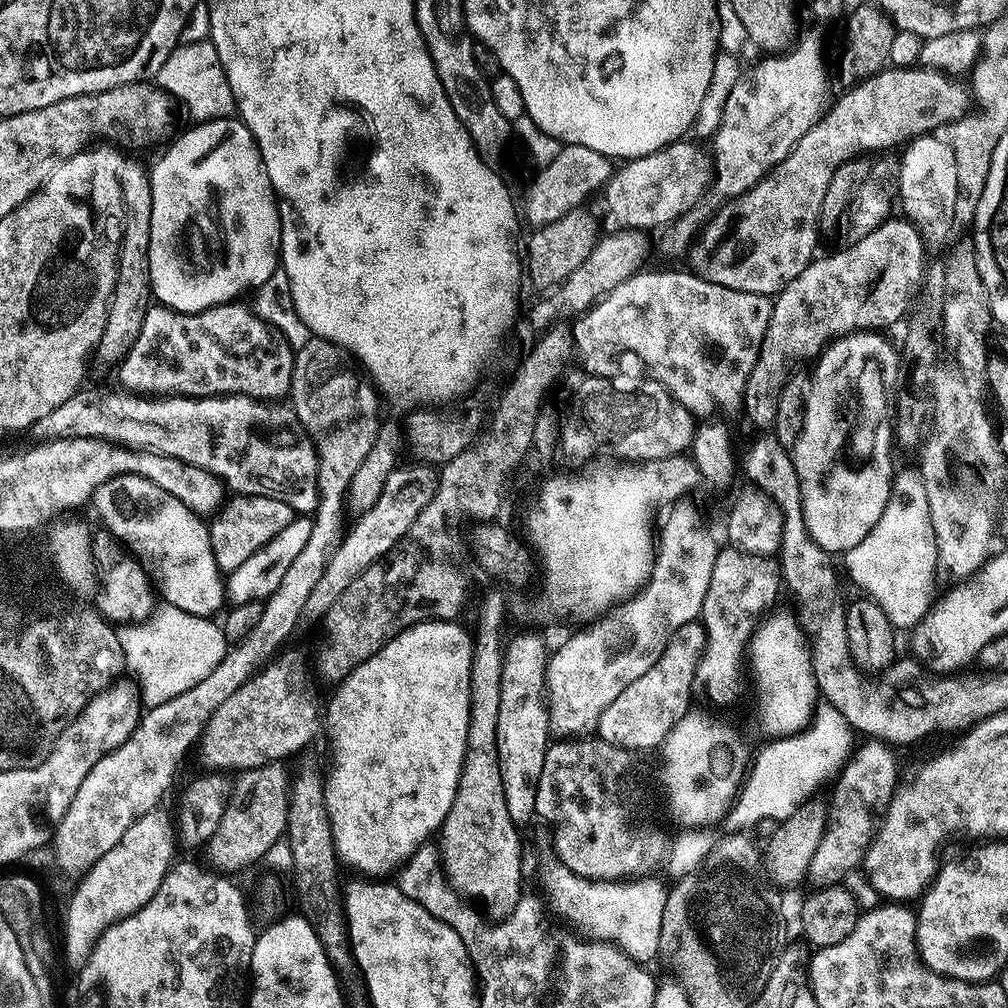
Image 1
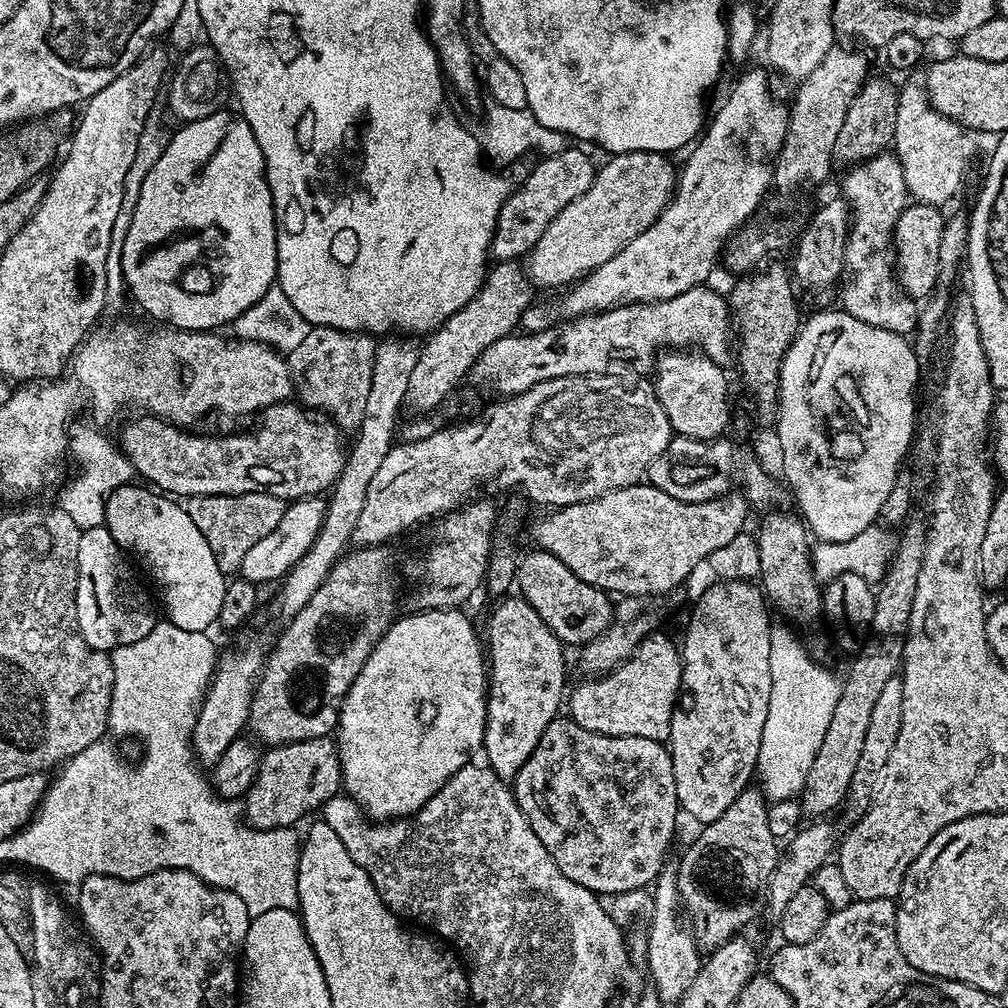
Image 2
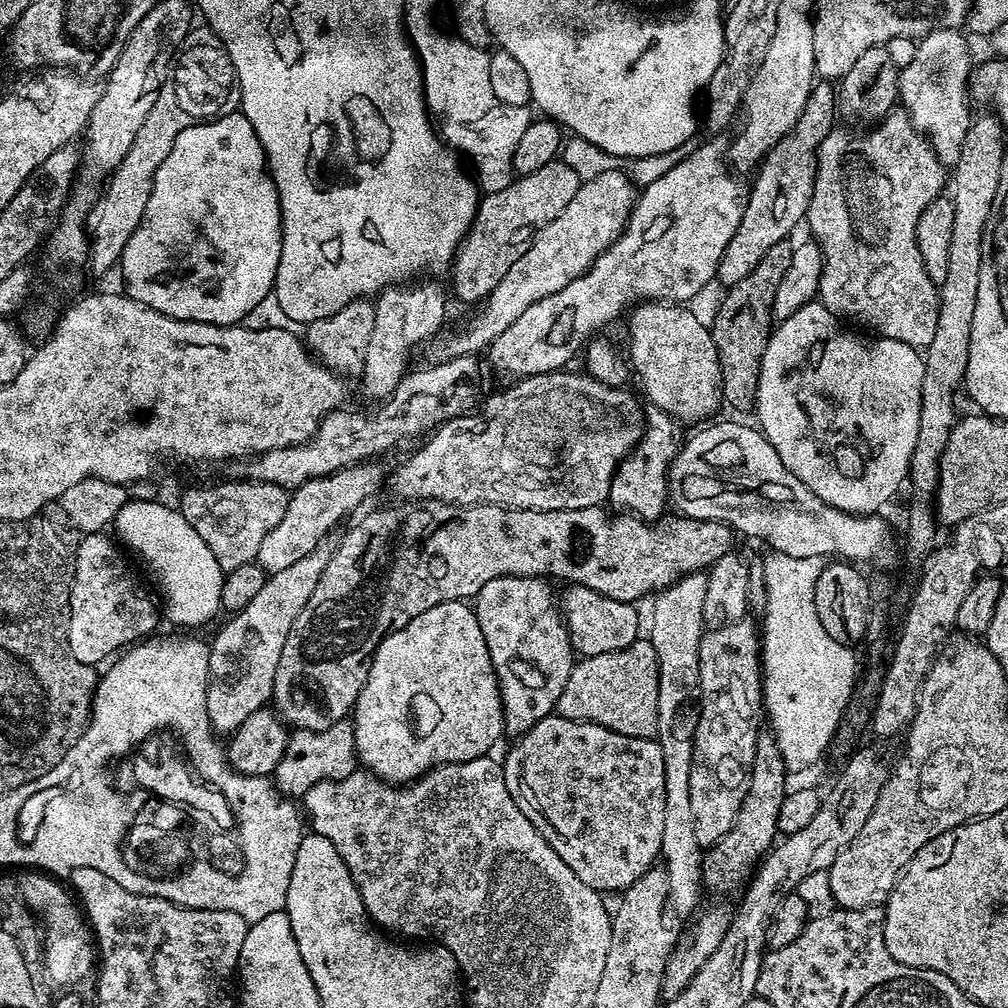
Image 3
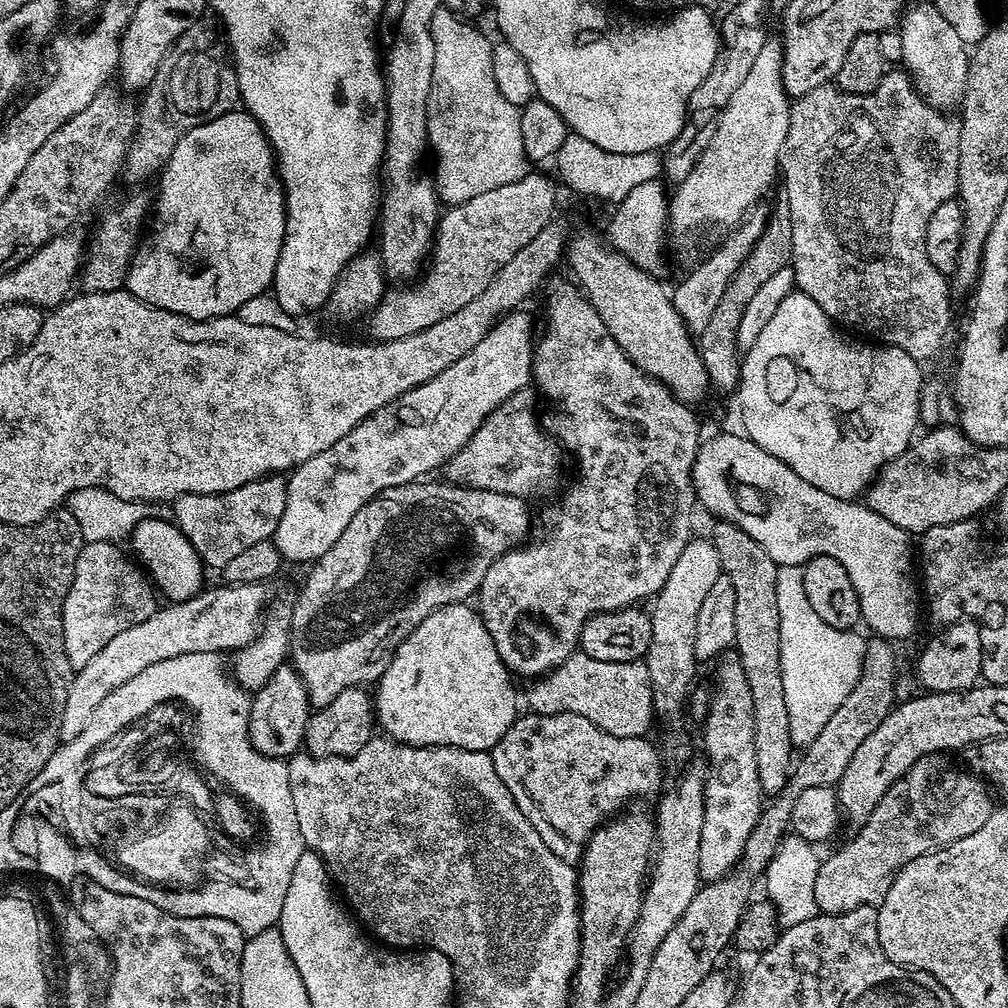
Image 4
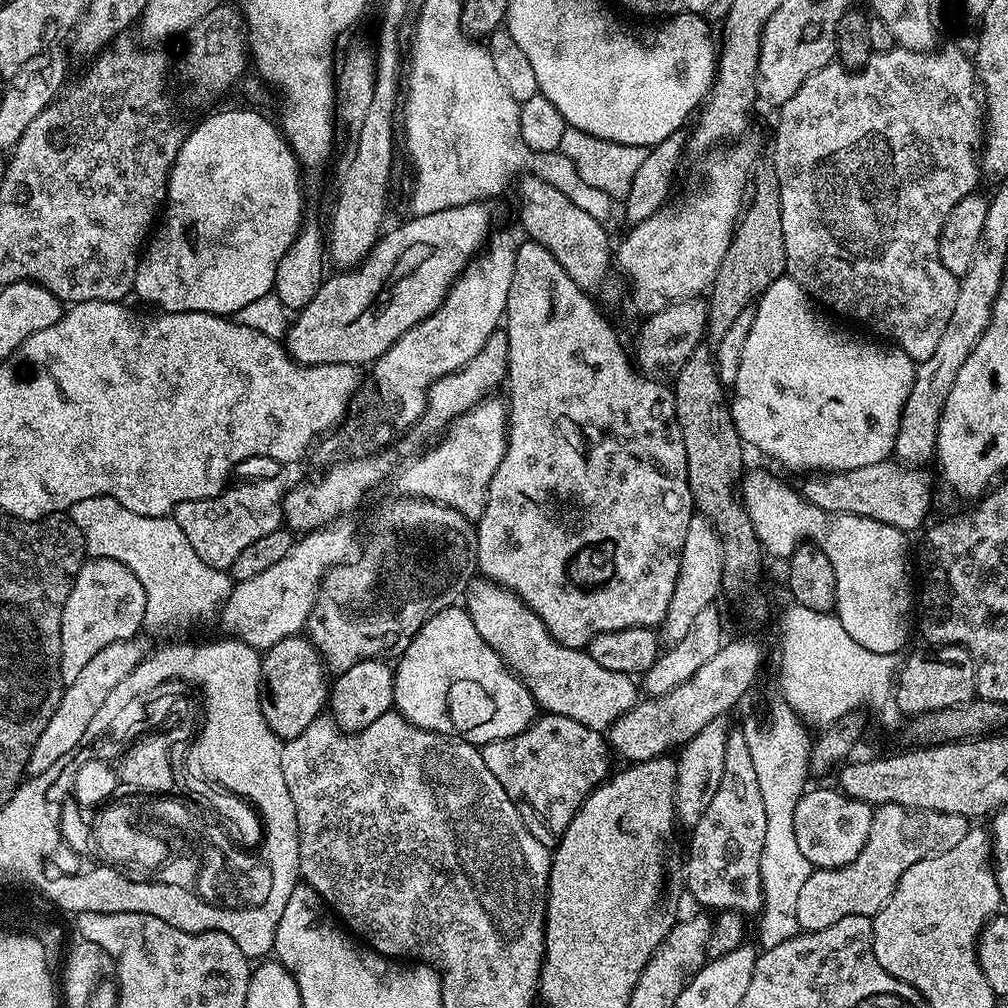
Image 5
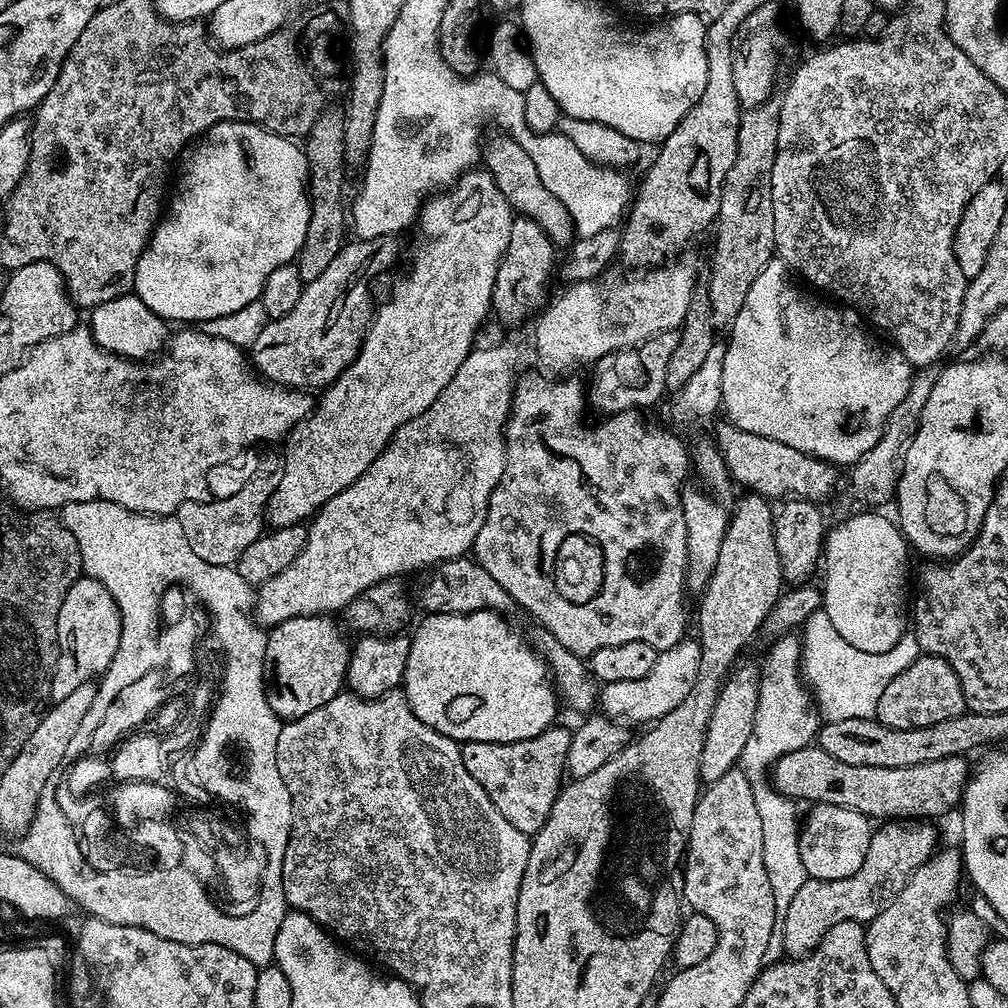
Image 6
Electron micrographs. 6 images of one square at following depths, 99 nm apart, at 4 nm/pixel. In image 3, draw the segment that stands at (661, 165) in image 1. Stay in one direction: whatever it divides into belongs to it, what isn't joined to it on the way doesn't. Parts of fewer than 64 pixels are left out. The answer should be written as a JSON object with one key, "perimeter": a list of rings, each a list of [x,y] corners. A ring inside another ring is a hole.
{"perimeter":[[[619,168],[606,170],[596,178],[583,181],[578,194],[570,198],[566,210],[543,228],[533,238],[526,254],[506,270],[502,282],[498,282],[498,286],[494,286],[492,293],[479,305],[480,313],[469,322],[468,328],[460,328],[457,332],[444,330],[427,341],[429,361],[443,362],[483,353],[496,341],[498,334],[502,334],[518,314],[534,306],[538,298],[558,294],[558,290],[570,286],[574,278],[581,276],[620,237],[628,225],[628,215],[632,213],[637,195],[629,173]]]}

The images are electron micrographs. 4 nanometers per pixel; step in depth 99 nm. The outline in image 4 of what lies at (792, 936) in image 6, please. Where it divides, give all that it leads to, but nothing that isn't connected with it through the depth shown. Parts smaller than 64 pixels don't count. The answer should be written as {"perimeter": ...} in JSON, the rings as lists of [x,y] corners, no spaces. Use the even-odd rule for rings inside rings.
{"perimeter":[[[931,755],[914,762],[912,769],[898,782],[894,782],[886,794],[882,794],[882,802],[874,806],[874,814],[870,814],[868,821],[853,835],[856,837],[849,844],[842,845],[828,861],[825,859],[821,863],[814,881],[813,894],[823,915],[837,916],[858,910],[858,906],[879,906],[886,898],[894,878],[911,860],[934,852],[937,848],[944,848],[958,838],[966,838],[966,834],[974,834],[974,830],[980,829],[986,818],[990,818],[994,803],[989,785],[979,775],[968,770],[959,772],[956,768],[948,768],[940,773],[936,760],[937,757]]]}

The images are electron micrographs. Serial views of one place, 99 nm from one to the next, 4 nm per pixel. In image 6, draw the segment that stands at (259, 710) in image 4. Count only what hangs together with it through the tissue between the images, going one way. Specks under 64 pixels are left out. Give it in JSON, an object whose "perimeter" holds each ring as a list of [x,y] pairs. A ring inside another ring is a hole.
{"perimeter":[[[331,615],[299,616],[286,618],[286,622],[271,625],[267,633],[266,658],[264,659],[264,693],[266,702],[270,702],[270,710],[279,716],[281,721],[297,720],[302,714],[310,714],[310,710],[318,710],[318,706],[326,706],[330,698],[334,698],[345,687],[348,679],[349,641],[344,641],[340,628]]]}

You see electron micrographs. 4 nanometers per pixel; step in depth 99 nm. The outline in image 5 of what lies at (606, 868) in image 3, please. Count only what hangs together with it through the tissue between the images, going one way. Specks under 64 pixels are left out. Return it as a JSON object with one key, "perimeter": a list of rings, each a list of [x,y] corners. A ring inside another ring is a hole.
{"perimeter":[[[537,715],[529,728],[510,738],[491,740],[480,753],[486,770],[502,782],[502,790],[514,802],[526,830],[549,846],[560,839],[588,793],[610,775],[610,748],[605,737],[565,716]]]}

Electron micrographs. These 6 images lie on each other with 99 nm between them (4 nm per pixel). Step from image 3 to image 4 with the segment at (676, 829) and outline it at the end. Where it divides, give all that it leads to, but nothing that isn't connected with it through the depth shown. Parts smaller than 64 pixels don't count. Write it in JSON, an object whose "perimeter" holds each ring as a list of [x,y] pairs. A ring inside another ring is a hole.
{"perimeter":[[[693,538],[688,541],[686,550],[674,562],[674,570],[670,570],[670,578],[666,578],[666,586],[651,601],[650,646],[646,663],[650,682],[652,683],[652,707],[657,717],[664,716],[664,744],[672,751],[674,759],[680,766],[687,765],[688,740],[684,737],[684,712],[690,700],[690,693],[696,676],[698,661],[694,654],[694,626],[698,626],[698,609],[702,606],[710,586],[718,582],[721,576],[718,550],[711,539]]]}

